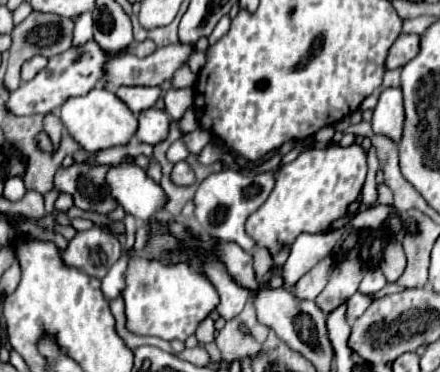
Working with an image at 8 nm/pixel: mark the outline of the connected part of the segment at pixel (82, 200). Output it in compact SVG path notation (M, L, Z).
M73 163L71 167L57 169L55 191L69 193L75 207L99 215L109 215L117 209L117 201L109 197L109 185L105 185L105 173L109 165Z

